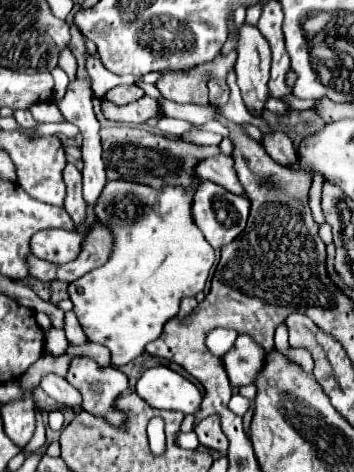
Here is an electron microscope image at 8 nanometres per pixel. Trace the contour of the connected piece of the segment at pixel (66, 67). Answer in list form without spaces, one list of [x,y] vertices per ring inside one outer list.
[[[66,48],[66,50],[62,50],[58,66],[68,74],[68,78],[70,78],[70,80],[72,80],[72,78],[76,78],[76,68],[78,68],[78,64],[76,64],[76,58],[72,56],[72,52],[70,52],[68,48]]]

